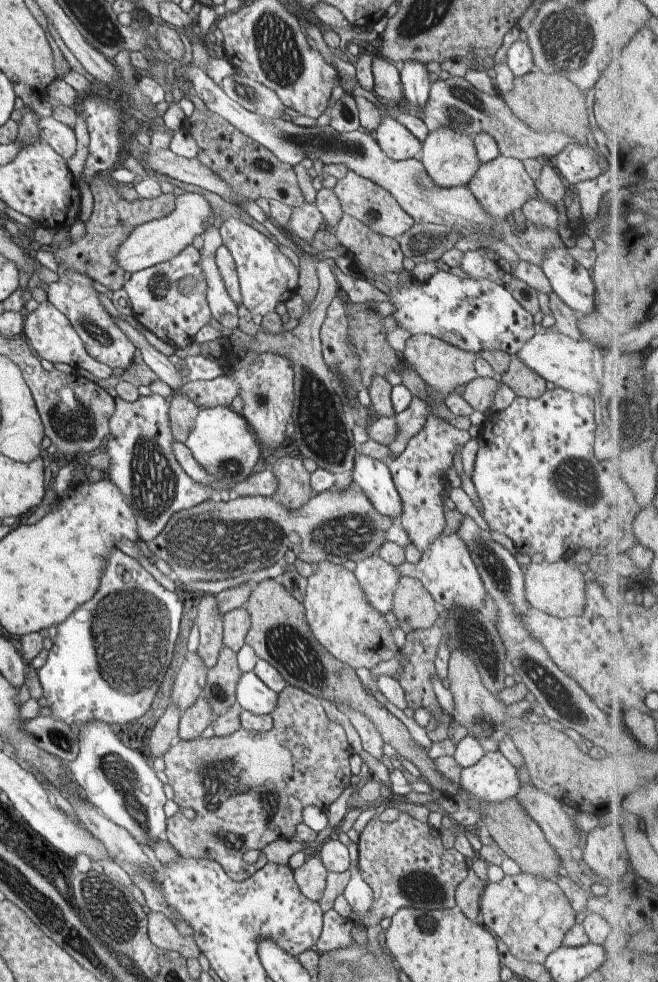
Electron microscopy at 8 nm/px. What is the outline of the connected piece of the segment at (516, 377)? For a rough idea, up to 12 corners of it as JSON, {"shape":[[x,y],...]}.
{"shape":[[515,355],[500,382],[537,399],[547,381]]}

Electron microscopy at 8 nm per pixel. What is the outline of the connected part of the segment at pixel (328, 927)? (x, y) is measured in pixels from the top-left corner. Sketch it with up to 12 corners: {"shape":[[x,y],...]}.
{"shape":[[333,908],[323,913],[315,944],[321,953],[355,943],[356,925]]}

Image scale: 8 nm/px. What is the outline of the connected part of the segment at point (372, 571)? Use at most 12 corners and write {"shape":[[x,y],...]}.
{"shape":[[374,554],[353,571],[368,602],[382,614],[393,606],[396,568]]}

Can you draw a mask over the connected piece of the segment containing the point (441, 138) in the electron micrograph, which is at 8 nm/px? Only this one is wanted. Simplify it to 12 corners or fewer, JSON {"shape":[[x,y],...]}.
{"shape":[[429,131],[422,164],[442,188],[467,185],[482,166],[473,137]]}

